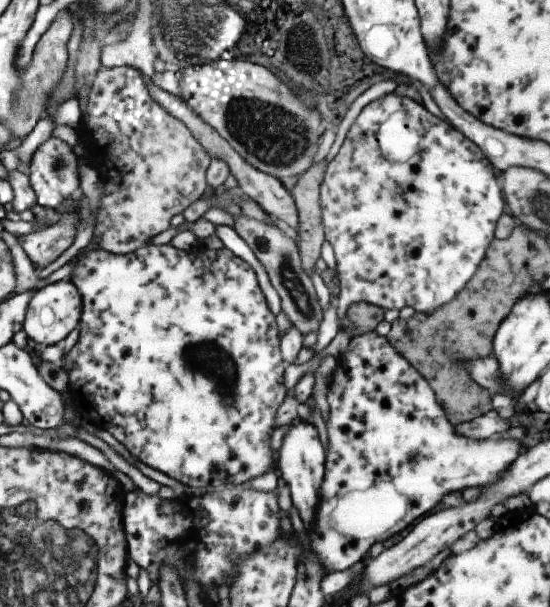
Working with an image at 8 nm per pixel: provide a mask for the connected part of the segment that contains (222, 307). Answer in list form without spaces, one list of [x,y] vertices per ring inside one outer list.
[[[146,244],[127,255],[109,253],[104,249],[90,252],[81,250],[73,259],[77,263],[71,282],[81,296],[82,316],[79,322],[79,341],[65,356],[65,368],[69,375],[68,392],[76,403],[90,409],[98,429],[109,432],[135,459],[193,489],[211,486],[217,490],[227,484],[245,486],[253,478],[276,470],[277,456],[271,449],[271,436],[276,429],[278,409],[289,390],[284,384],[286,366],[280,352],[281,337],[276,317],[267,306],[253,268],[225,247],[209,250],[201,245],[191,250],[177,250],[170,244]]]

